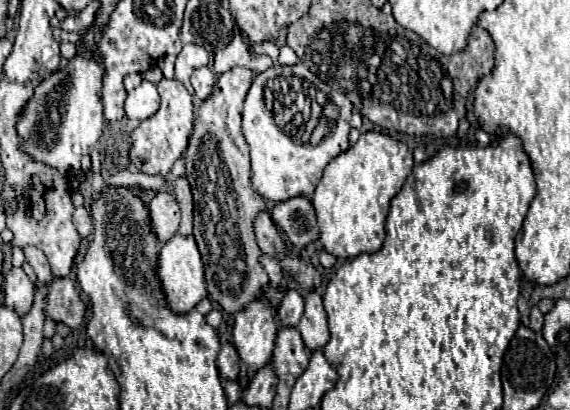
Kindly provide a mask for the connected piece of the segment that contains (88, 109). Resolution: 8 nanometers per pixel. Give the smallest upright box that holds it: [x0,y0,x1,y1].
[17,54,103,176]

